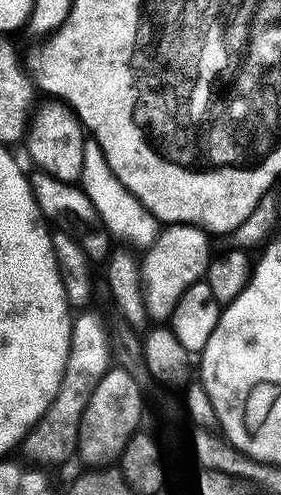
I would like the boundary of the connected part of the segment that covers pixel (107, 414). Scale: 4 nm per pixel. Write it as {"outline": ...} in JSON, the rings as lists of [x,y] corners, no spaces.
{"outline":[[[108,369],[105,376],[93,388],[89,396],[89,404],[85,404],[85,412],[79,421],[79,432],[73,447],[74,453],[87,468],[107,468],[107,465],[118,463],[123,449],[129,444],[131,437],[140,429],[145,413],[143,407],[144,391],[134,378],[125,370]]]}

